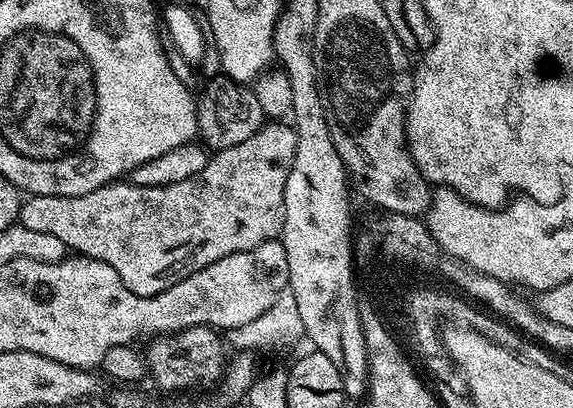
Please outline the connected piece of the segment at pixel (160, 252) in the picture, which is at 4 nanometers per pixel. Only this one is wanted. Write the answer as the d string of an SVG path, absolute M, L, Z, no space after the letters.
M265 123L245 142L213 152L206 167L202 167L198 175L182 179L182 183L162 187L109 183L77 197L28 195L20 203L19 224L30 227L30 231L55 235L62 239L65 250L73 254L93 257L114 267L114 271L118 271L118 279L122 279L134 295L153 297L226 255L250 251L250 247L258 247L258 243L279 238L284 226L286 179L294 163L295 150L296 130L291 124Z

